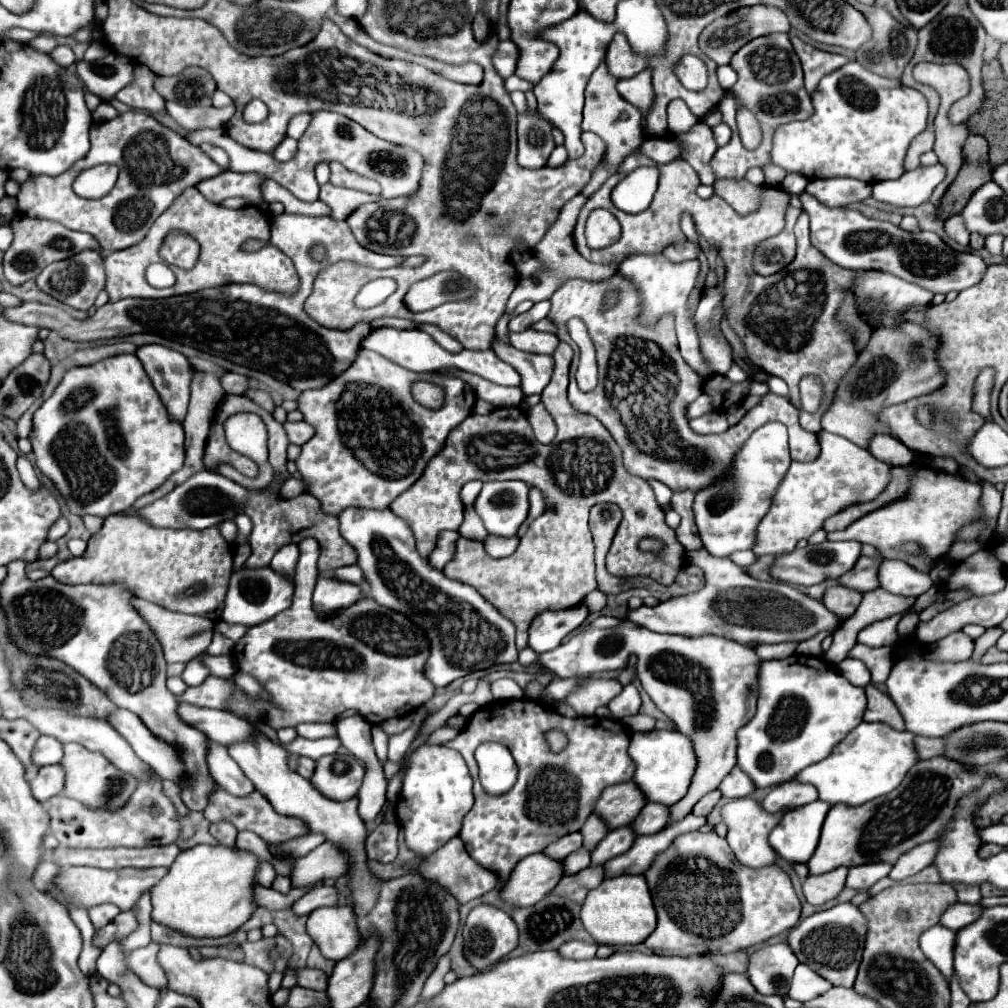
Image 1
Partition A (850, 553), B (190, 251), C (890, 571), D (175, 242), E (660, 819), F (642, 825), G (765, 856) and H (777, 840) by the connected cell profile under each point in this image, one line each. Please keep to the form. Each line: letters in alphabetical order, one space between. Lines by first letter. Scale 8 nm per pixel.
A
B D
C
E F
G
H

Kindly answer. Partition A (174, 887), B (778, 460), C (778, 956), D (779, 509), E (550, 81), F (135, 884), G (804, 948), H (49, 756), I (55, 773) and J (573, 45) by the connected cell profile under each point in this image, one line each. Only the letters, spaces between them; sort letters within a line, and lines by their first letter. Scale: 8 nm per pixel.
A
B
C
D
E J
F
G
H
I

